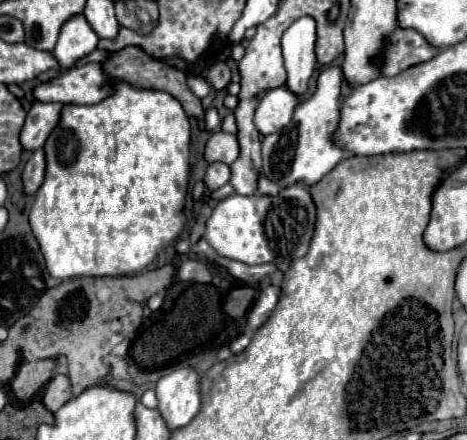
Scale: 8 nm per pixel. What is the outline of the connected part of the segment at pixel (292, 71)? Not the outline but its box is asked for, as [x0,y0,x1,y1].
[281,16,317,96]

